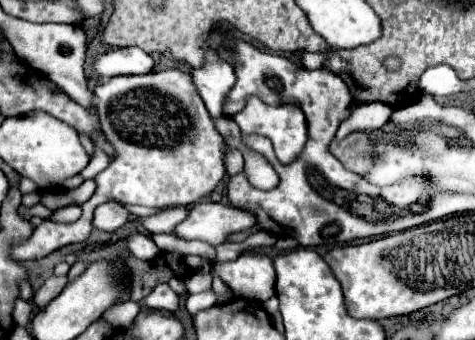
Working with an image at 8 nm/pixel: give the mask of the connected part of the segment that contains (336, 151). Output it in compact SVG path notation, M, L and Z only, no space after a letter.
M354 132L350 136L346 136L340 142L332 142L330 144L330 152L342 162L344 168L348 168L350 172L356 174L364 174L370 166L372 160L368 156L368 146L370 146L372 138L364 132Z

